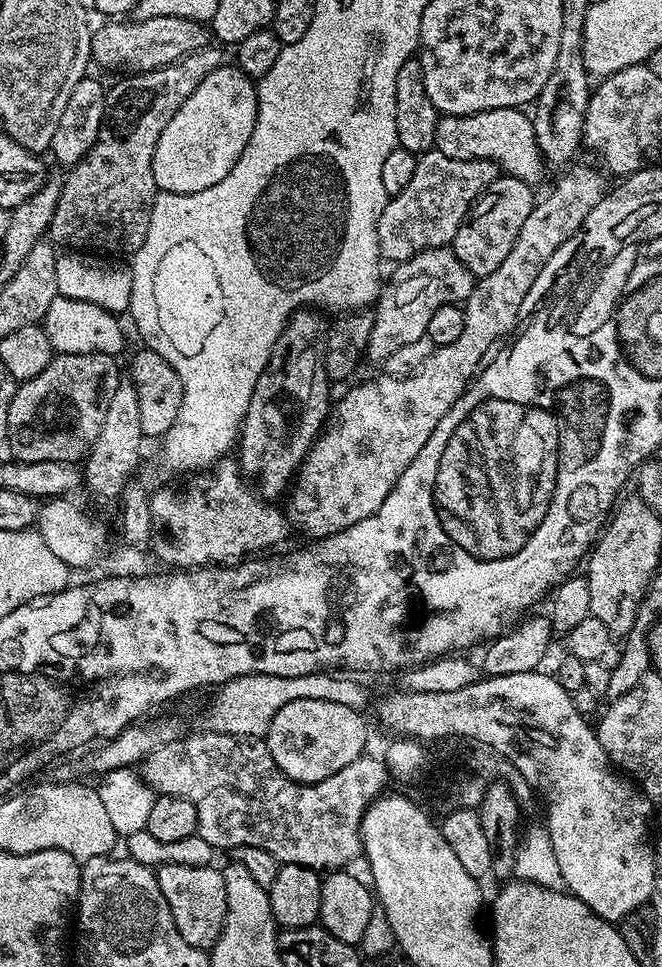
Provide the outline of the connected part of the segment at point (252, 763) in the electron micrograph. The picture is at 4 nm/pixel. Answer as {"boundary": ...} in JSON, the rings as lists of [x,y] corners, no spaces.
{"boundary":[[[199,730],[200,732],[189,731],[187,735],[174,742],[166,742],[160,744],[149,756],[144,757],[138,765],[138,772],[143,779],[147,780],[148,787],[153,792],[161,796],[177,796],[178,798],[186,798],[188,802],[194,802],[194,808],[198,810],[198,826],[196,827],[198,835],[206,838],[206,842],[210,842],[213,850],[231,850],[238,846],[258,846],[262,850],[266,850],[270,854],[274,854],[274,858],[281,864],[301,864],[307,868],[315,868],[317,870],[340,870],[347,866],[356,856],[361,855],[362,845],[360,843],[361,824],[363,823],[367,810],[371,807],[374,800],[385,791],[383,789],[390,783],[390,775],[385,761],[378,755],[370,756],[363,754],[356,760],[350,762],[348,766],[342,767],[336,774],[330,775],[322,781],[313,784],[302,784],[298,781],[291,780],[286,773],[274,762],[271,752],[267,748],[263,739],[255,736],[231,736],[230,734],[218,734],[217,732],[209,732],[207,730]]]}

